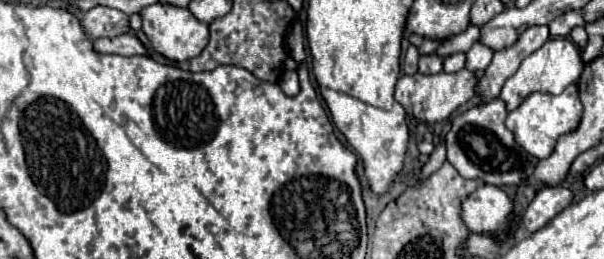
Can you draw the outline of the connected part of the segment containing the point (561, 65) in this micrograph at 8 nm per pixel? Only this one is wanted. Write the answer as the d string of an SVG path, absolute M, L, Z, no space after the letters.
M566 37L548 39L538 51L534 51L530 57L526 57L520 63L518 71L504 83L500 99L506 101L508 111L514 111L530 93L536 93L536 91L546 91L554 95L562 93L568 85L578 81L580 73L582 73L582 59L580 59L576 45Z

